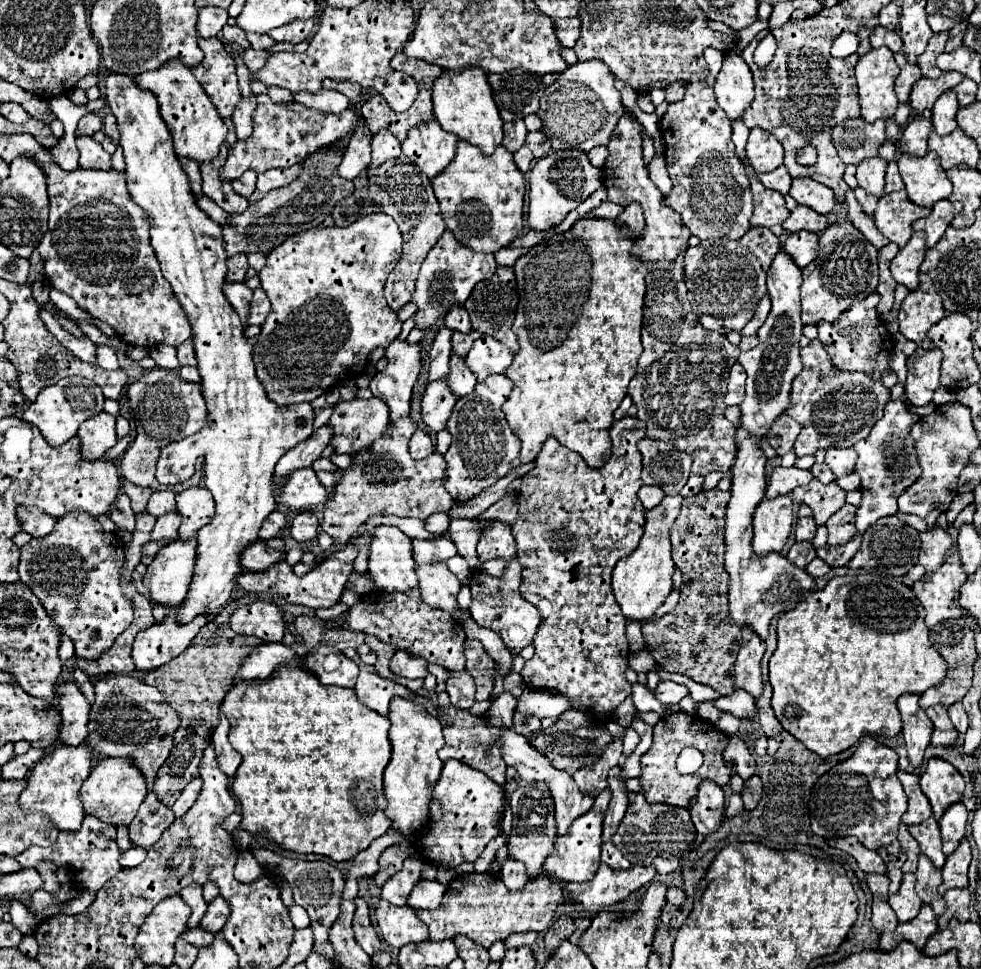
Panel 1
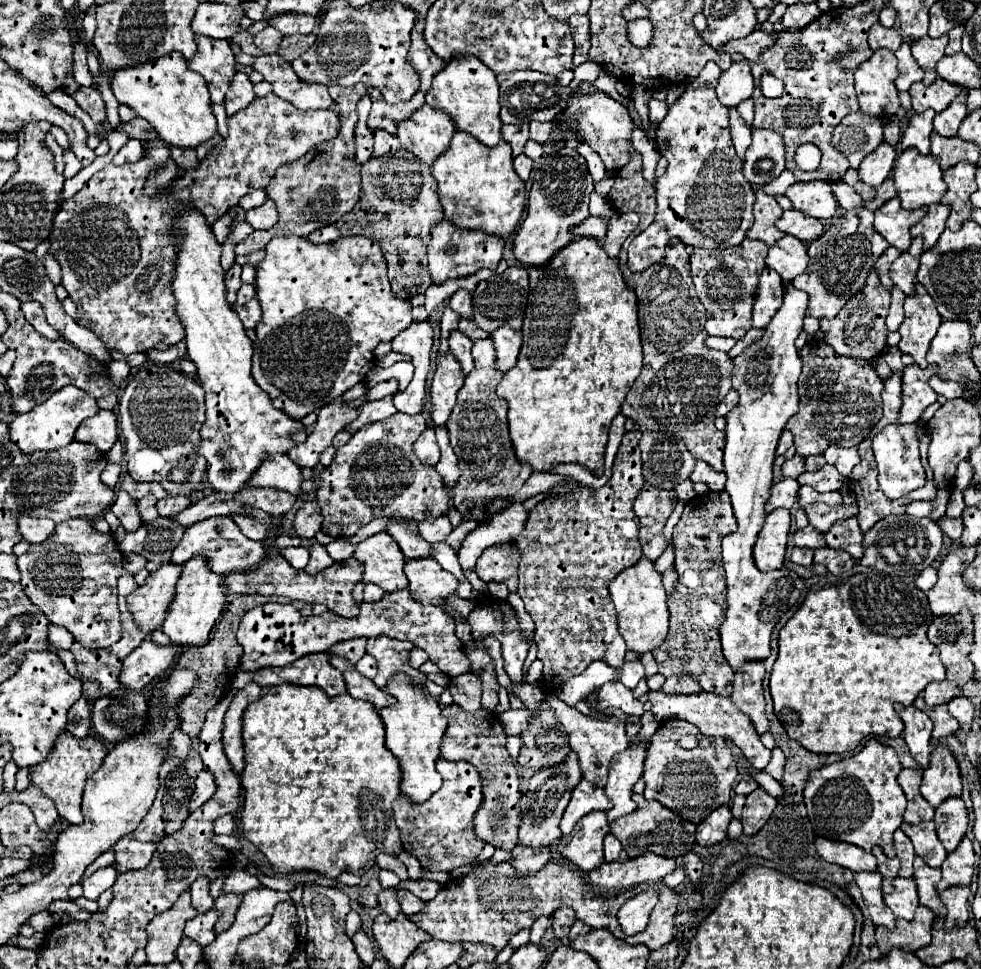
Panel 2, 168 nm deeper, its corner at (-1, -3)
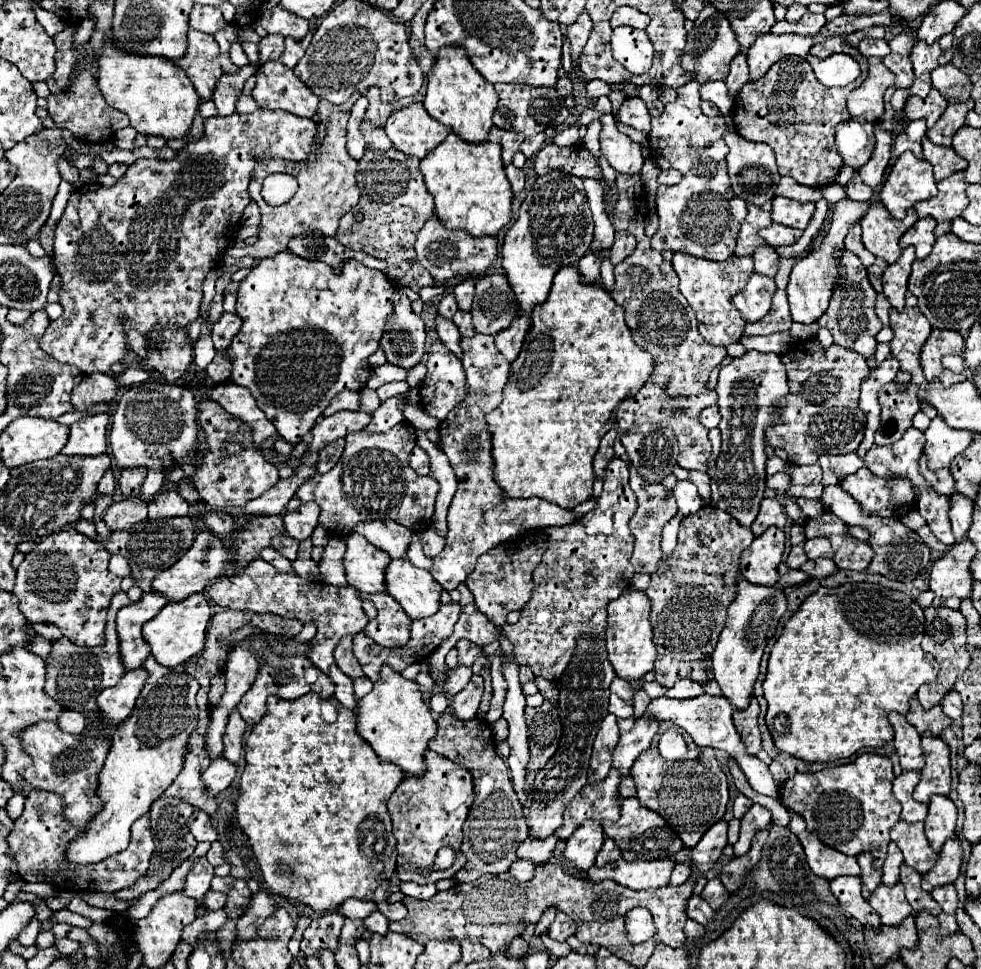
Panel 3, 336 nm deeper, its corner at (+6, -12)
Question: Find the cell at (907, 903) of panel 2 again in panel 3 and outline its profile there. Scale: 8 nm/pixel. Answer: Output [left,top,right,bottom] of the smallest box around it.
[869,883,913,925]

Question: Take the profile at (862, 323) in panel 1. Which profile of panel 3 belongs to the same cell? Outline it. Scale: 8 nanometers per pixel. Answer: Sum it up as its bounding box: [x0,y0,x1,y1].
[817,251,883,361]

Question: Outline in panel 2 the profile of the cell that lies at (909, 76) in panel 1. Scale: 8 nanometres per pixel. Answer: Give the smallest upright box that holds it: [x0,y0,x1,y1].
[894,42,924,90]

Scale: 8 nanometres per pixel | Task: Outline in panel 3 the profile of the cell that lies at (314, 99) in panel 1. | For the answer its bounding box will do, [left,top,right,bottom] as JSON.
[251,61,319,119]

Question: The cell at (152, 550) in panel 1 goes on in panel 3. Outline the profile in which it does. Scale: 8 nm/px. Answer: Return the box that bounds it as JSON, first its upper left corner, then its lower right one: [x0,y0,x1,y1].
[105,517,195,591]

